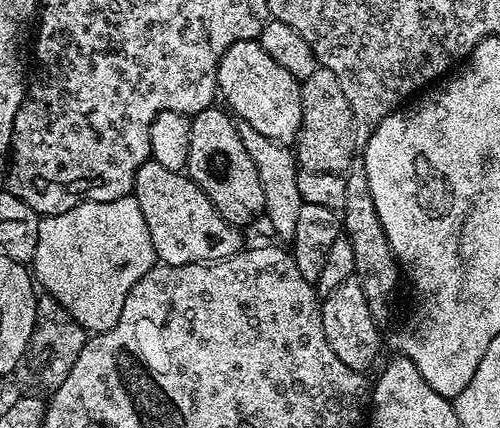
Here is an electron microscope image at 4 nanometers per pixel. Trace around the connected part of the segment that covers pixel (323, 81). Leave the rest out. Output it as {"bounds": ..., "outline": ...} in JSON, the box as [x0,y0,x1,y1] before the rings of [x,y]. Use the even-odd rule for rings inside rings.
{"bounds":[295,66,359,174],"outline":[[[318,66],[311,78],[301,81],[303,118],[295,141],[297,167],[300,170],[315,170],[322,174],[344,174],[349,171],[359,149],[355,146],[355,130],[351,102],[339,86],[339,78],[331,70]]]}

